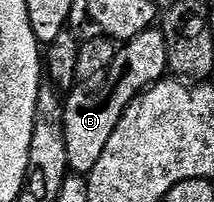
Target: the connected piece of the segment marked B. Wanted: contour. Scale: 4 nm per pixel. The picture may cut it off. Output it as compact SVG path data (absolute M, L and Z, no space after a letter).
M152 29L141 33L136 39L126 40L116 50L113 57L113 65L108 69L105 78L102 80L103 88L94 95L86 91L86 86L76 85L71 88L65 99L63 116L65 117L65 141L67 142L67 162L72 172L86 177L93 169L97 169L97 161L101 161L101 153L105 153L105 145L109 145L109 137L117 129L117 125L123 120L125 109L134 101L136 95L146 91L153 84L160 82L168 74L167 69L167 46L162 30Z

